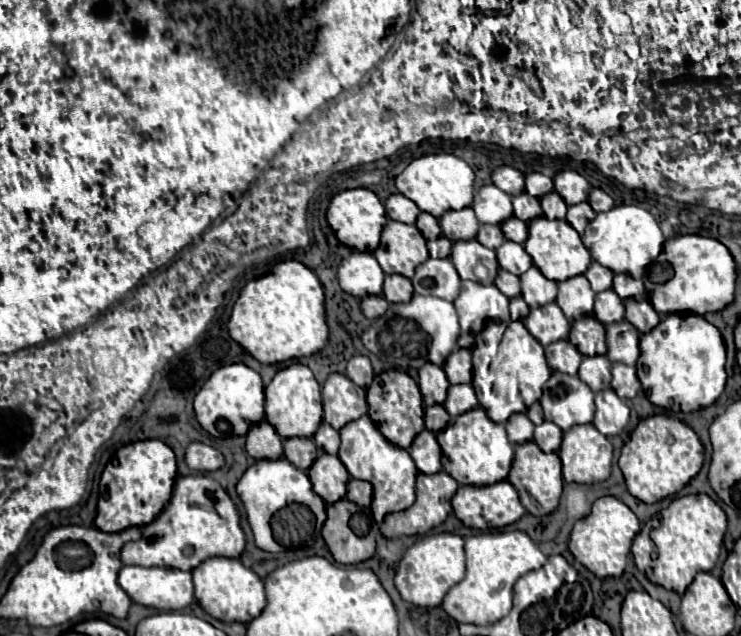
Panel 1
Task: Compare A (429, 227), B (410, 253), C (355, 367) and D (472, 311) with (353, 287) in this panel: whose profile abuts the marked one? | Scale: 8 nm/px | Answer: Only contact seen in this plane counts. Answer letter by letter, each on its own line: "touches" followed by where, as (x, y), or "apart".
A: apart
B: touches (378, 264)
C: apart
D: apart

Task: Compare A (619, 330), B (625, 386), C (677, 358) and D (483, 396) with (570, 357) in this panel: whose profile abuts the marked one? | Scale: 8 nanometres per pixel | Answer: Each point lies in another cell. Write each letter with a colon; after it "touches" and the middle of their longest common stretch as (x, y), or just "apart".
A: apart
B: apart
C: apart
D: touches (546, 360)

